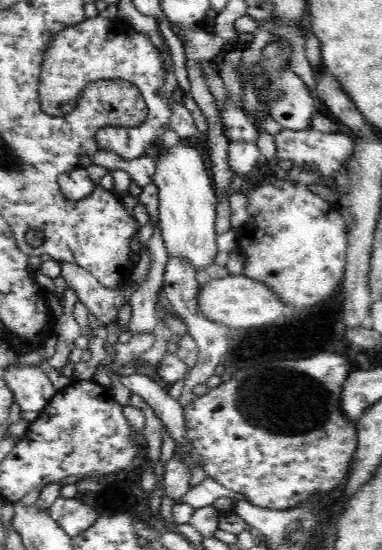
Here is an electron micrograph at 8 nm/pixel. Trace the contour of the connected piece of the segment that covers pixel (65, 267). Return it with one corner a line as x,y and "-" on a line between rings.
59,260
61,276
66,279
71,288
88,309
102,323
111,323
117,320
117,312
124,303
122,292
125,285
117,289
105,287
99,283
87,269
75,263

